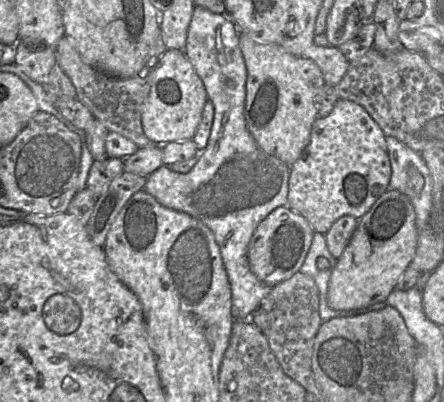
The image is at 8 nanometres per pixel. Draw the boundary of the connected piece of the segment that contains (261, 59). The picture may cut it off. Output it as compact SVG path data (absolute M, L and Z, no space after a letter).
M243 32L239 35L239 45L247 70L244 108L246 126L264 152L277 157L290 167L308 144L312 124L318 117L318 95L325 85L321 69L311 59L293 55L277 44L257 43Z

